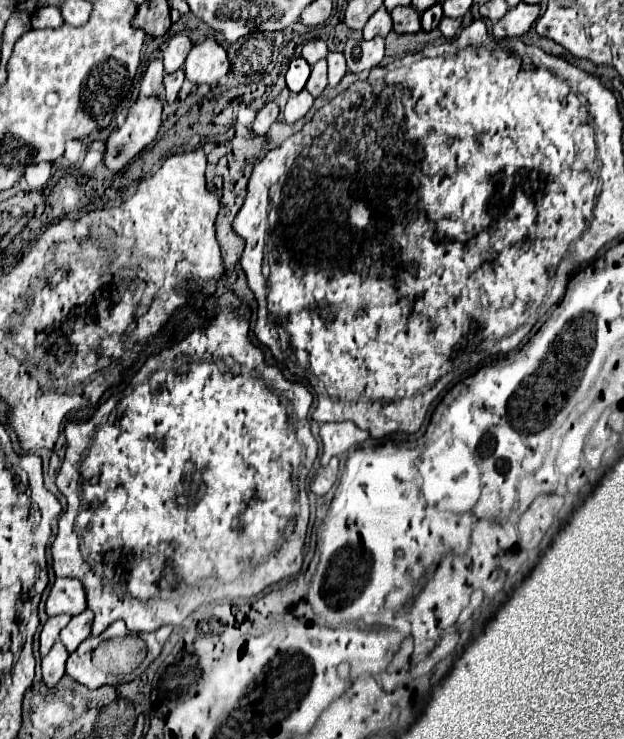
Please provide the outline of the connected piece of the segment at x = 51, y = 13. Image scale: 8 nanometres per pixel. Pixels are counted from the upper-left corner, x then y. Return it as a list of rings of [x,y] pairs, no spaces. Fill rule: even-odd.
[[[42,7],[32,15],[32,27],[34,29],[46,29],[46,27],[60,27],[64,21],[60,17],[60,11],[54,7]]]

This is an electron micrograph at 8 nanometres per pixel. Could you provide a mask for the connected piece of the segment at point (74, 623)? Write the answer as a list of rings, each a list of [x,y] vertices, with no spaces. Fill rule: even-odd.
[[[86,609],[80,615],[74,615],[72,621],[60,631],[60,641],[64,643],[64,647],[68,649],[68,653],[72,653],[86,637],[90,637],[90,625],[92,625],[92,611]]]

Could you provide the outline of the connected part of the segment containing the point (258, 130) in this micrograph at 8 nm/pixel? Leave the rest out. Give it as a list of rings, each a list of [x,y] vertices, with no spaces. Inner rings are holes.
[[[266,103],[258,113],[256,119],[252,123],[252,131],[254,135],[266,135],[266,131],[270,129],[270,125],[278,119],[278,105],[276,103]]]

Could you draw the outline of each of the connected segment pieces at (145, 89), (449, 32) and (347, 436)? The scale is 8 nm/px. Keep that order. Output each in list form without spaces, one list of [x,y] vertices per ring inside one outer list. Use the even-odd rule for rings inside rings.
[[[160,59],[150,61],[144,79],[140,83],[140,95],[142,97],[162,97],[162,79],[164,79],[164,65]]]
[[[444,17],[444,19],[440,21],[438,29],[442,31],[442,35],[444,35],[446,39],[452,39],[452,37],[458,33],[458,29],[460,29],[460,19],[450,19],[450,17]]]
[[[324,423],[320,425],[320,439],[322,439],[322,457],[320,465],[326,465],[330,457],[348,451],[352,445],[362,443],[368,439],[368,431],[354,427],[354,423]]]

